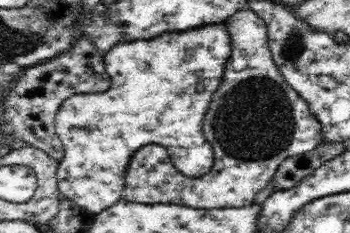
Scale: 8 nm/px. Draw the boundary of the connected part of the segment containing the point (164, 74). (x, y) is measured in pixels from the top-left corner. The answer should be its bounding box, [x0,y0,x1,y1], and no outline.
[56,23,230,215]

